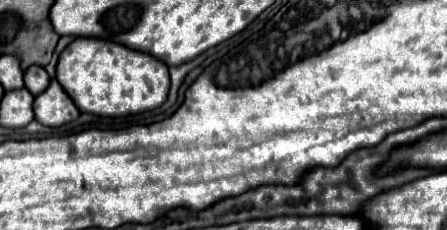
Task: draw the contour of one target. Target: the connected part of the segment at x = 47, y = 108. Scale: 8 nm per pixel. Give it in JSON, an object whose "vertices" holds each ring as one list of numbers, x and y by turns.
{"vertices":[[52,79,50,87,34,99,34,119,42,125,60,127,74,121,78,115,78,107,70,101,70,97,56,79]]}

